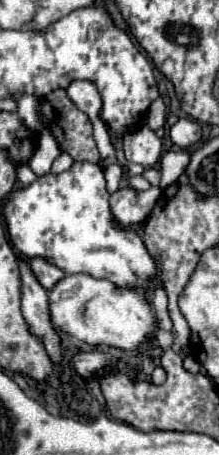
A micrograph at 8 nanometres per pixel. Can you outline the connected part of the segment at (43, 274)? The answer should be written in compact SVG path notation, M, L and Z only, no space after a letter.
M31 258L31 268L35 270L35 276L39 278L39 282L49 290L51 286L55 286L55 282L59 282L65 272L61 268L57 268L55 264L49 264L47 258Z

